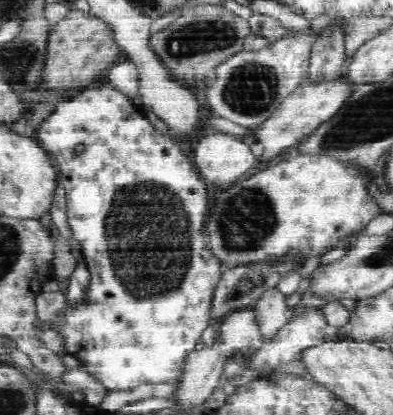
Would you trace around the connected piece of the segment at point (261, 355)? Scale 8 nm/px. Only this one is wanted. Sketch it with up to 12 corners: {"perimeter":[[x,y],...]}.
{"perimeter":[[322,307],[290,316],[249,366],[267,374],[305,349],[332,340]]}

